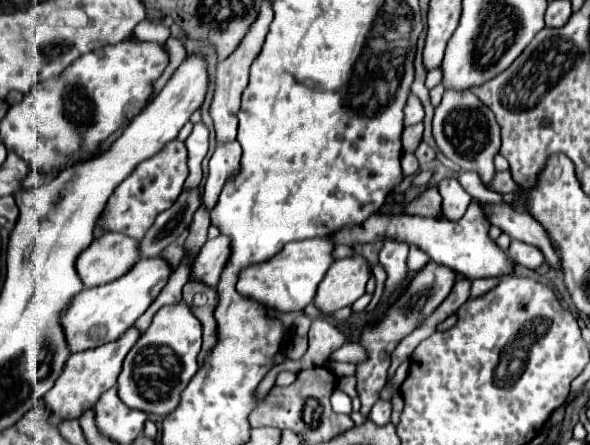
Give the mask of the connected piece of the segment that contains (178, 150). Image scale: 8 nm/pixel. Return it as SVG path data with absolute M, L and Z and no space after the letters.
M174 139L160 153L136 165L136 169L114 189L114 193L110 195L106 203L106 209L100 215L100 221L98 221L100 229L104 233L118 231L136 239L144 237L146 229L152 225L156 215L166 211L176 201L186 177L188 177L186 147L182 141Z

